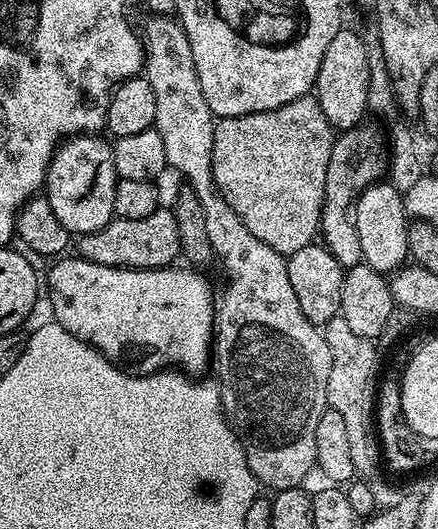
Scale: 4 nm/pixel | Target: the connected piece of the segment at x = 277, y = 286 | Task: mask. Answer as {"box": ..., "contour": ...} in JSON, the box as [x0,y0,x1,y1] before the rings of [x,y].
{"box":[141,16,333,492],"contour":[[[151,16],[148,19],[143,30],[141,26],[144,56],[142,73],[149,80],[149,88],[153,88],[153,97],[157,99],[157,116],[153,129],[165,143],[168,167],[176,166],[179,169],[183,182],[201,202],[209,244],[212,245],[214,257],[219,262],[223,261],[223,270],[227,273],[227,291],[223,299],[217,302],[213,335],[213,366],[219,369],[217,381],[223,417],[235,429],[256,482],[266,489],[268,486],[271,492],[294,486],[302,487],[307,473],[316,469],[317,416],[329,409],[327,385],[329,368],[333,368],[333,356],[329,356],[329,344],[323,337],[322,329],[313,325],[305,312],[301,312],[301,304],[297,304],[293,284],[289,284],[287,258],[273,252],[269,244],[257,240],[257,236],[245,228],[245,220],[241,220],[241,216],[229,208],[215,186],[213,132],[217,119],[209,104],[205,104],[205,96],[201,93],[201,80],[197,80],[189,36],[185,36],[182,24],[174,17]]]}

